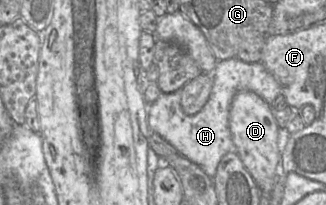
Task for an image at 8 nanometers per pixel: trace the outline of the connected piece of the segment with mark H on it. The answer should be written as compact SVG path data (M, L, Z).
M234 57L218 61L212 74L214 82L211 94L197 114L189 116L182 110L181 89L171 93L161 92L157 100L148 105L147 123L151 131L174 146L178 153L199 165L209 177L214 178L221 158L235 151L229 128L229 112L235 95L241 91L252 91L271 105L281 91L274 76L261 62L247 63Z

